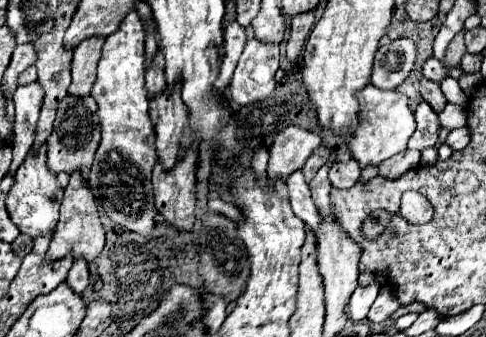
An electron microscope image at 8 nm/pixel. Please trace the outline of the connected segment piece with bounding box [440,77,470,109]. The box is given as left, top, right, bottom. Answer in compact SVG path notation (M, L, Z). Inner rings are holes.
M446 77L446 79L442 81L440 89L442 89L442 93L444 93L444 97L446 97L446 101L448 101L448 103L460 105L460 107L464 107L464 109L468 107L470 99L468 99L468 95L460 89L460 85L458 85L458 81L456 81L456 79Z

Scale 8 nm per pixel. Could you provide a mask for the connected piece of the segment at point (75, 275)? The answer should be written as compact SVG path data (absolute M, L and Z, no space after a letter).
M84 259L74 261L74 265L72 265L70 273L68 273L66 283L68 283L68 287L70 287L72 291L76 291L76 293L82 293L82 291L88 287L90 275L88 275L88 263L86 263Z

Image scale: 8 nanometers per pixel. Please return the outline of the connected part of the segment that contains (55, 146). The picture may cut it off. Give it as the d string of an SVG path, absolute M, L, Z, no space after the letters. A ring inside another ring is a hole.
M66 95L58 105L58 115L54 121L54 131L48 137L48 153L46 153L46 167L52 173L74 173L80 171L82 179L88 179L94 151L100 143L100 121L96 115L96 101L90 97L72 97Z

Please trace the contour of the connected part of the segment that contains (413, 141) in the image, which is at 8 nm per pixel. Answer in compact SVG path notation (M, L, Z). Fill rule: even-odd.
M422 101L416 109L416 131L414 135L410 137L408 141L408 149L426 149L426 147L434 147L436 141L438 141L438 133L440 133L440 121L438 121L438 115L434 113L434 109Z

